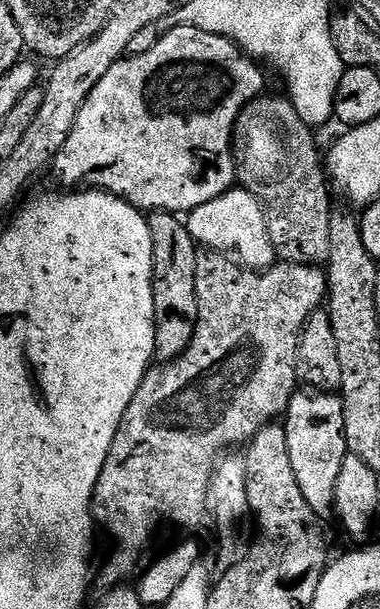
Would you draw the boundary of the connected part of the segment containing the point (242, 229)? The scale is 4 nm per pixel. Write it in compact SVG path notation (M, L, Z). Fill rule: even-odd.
M233 187L217 199L201 203L201 207L186 214L185 224L196 245L204 250L234 254L246 268L256 271L270 269L276 264L277 254L267 234L267 217L262 205L247 189Z

